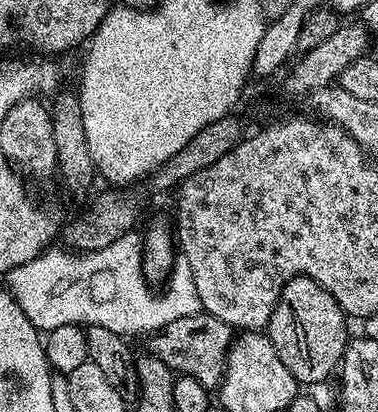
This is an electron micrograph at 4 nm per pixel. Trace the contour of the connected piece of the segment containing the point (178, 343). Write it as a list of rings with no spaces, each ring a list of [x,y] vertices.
[[[199,313],[192,317],[180,317],[180,321],[172,321],[172,325],[164,325],[164,329],[149,336],[150,347],[149,354],[154,355],[164,365],[168,365],[171,371],[178,375],[191,375],[200,381],[208,389],[217,389],[221,387],[226,373],[226,355],[230,352],[232,342],[232,328],[224,321],[205,313]]]

